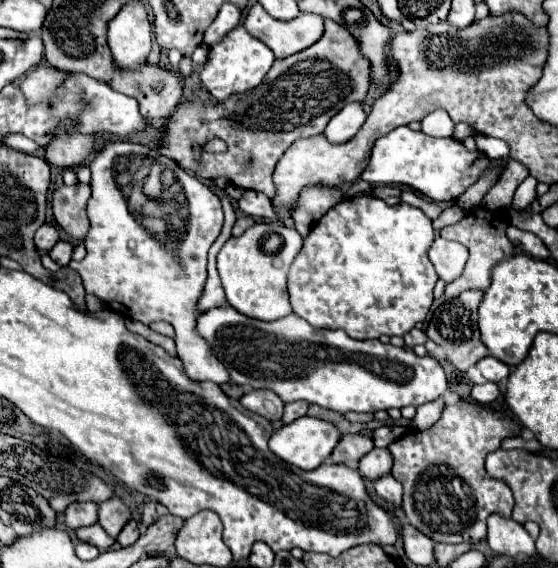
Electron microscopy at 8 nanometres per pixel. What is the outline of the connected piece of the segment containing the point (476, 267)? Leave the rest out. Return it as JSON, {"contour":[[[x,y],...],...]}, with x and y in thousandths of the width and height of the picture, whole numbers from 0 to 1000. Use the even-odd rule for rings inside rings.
{"contour":[[[858,363],[858,366],[841,370],[823,394],[797,398],[790,405],[794,419],[815,423],[815,426],[830,430],[841,440],[841,458],[833,465],[830,482],[797,504],[797,521],[801,525],[815,525],[826,514],[848,511],[848,507],[858,507],[858,511],[873,511],[876,507],[884,468],[894,465],[898,458],[909,458],[909,454],[919,451],[919,430],[905,415],[905,401],[909,398],[912,398],[912,380],[905,377],[905,370],[898,370],[898,373],[873,373],[873,370],[866,370]]]}

